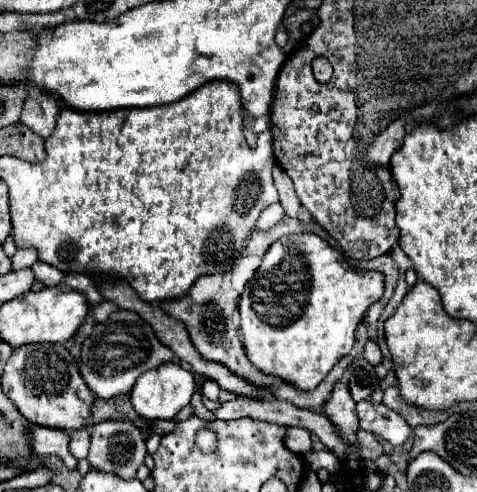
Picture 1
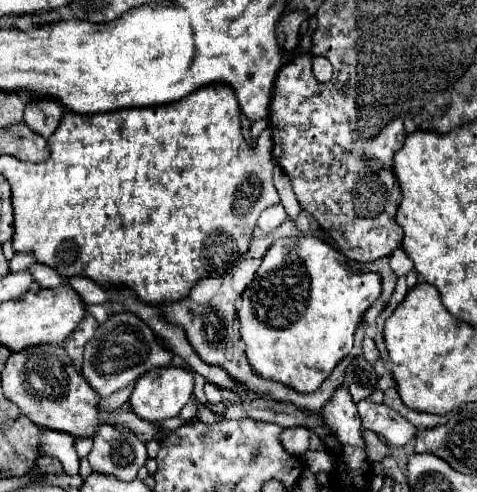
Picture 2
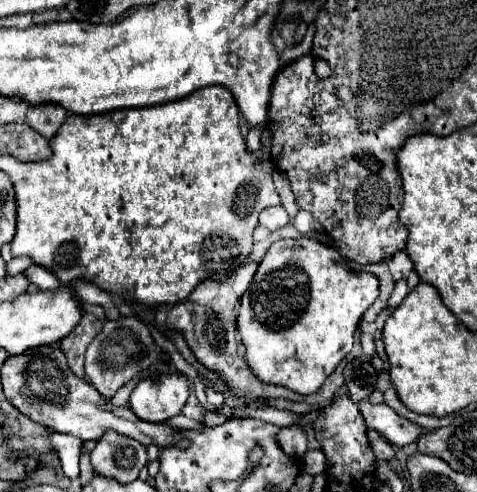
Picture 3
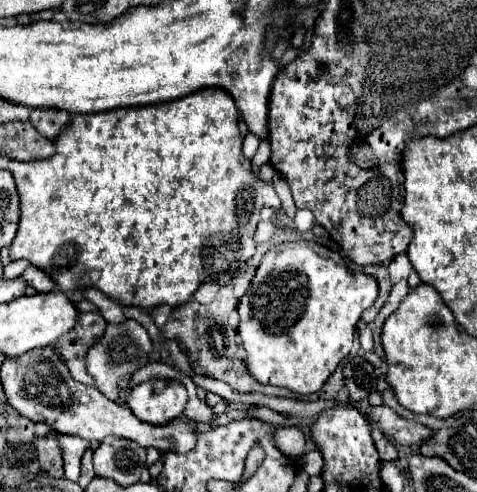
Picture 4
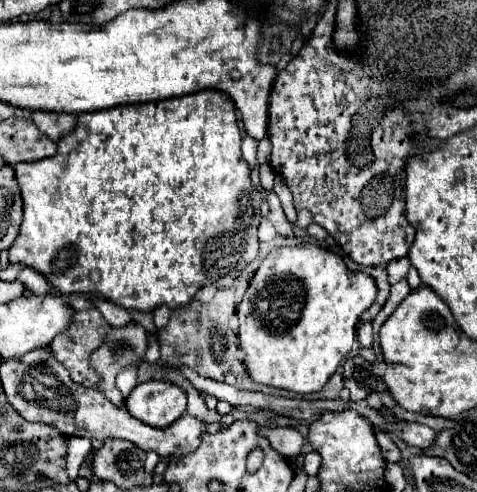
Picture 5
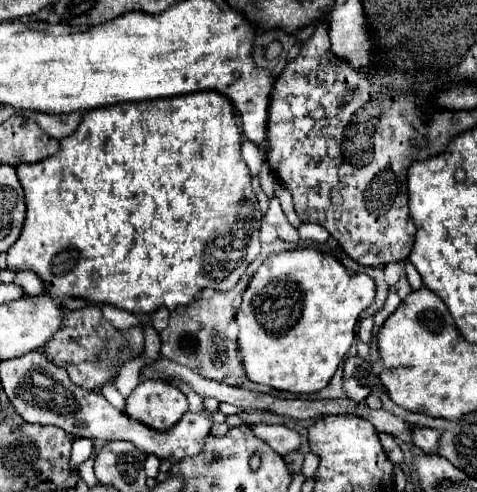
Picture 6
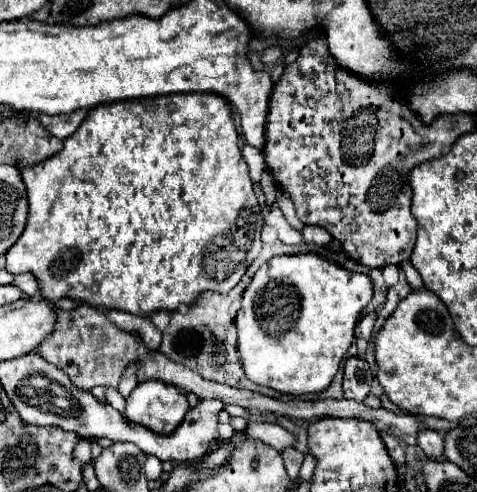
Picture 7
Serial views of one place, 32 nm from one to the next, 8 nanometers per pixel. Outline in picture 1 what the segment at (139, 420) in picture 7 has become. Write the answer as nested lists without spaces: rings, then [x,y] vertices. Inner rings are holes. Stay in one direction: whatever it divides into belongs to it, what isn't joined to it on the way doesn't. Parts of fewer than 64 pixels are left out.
[[[162,364],[160,368],[156,370],[148,370],[144,372],[144,376],[140,376],[132,388],[132,394],[130,394],[130,402],[136,410],[136,414],[144,420],[170,420],[174,418],[192,398],[196,390],[196,382],[194,382],[194,374],[184,370],[182,366],[178,364]]]

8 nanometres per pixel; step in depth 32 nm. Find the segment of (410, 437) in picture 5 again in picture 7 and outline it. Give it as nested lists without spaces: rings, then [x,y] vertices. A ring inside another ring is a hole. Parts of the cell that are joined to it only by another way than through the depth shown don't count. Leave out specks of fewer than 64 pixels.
[[[428,430],[428,432],[420,432],[420,440],[418,446],[426,452],[426,456],[430,460],[444,460],[444,432],[436,432],[436,430]]]

